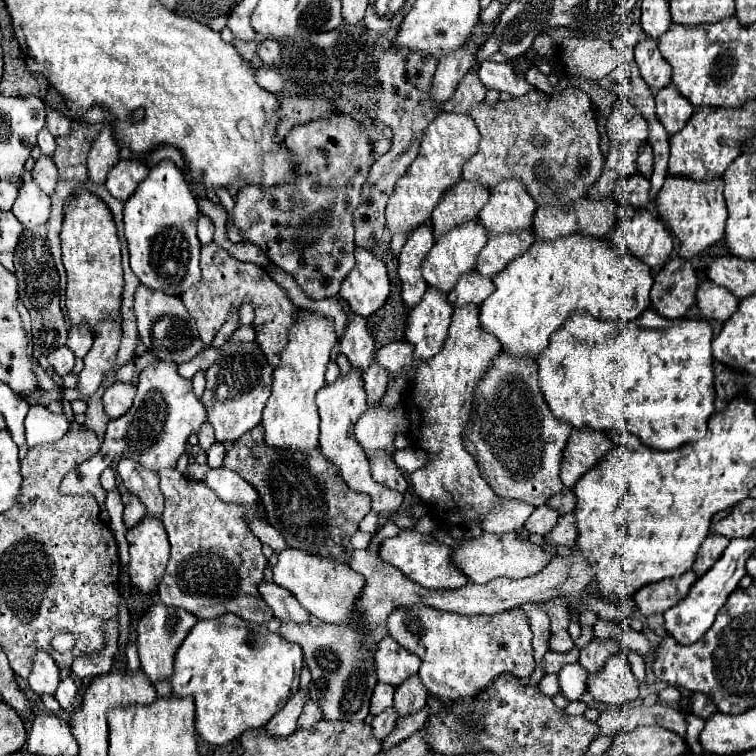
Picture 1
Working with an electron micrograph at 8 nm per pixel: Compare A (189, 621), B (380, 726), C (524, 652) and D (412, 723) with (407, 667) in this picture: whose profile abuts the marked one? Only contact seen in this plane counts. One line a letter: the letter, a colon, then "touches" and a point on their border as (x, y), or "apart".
A: apart
B: apart
C: touches (408, 651)
D: apart

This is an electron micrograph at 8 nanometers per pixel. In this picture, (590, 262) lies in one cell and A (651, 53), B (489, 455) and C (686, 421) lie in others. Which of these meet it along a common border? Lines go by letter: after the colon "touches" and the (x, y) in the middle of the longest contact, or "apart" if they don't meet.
A: apart
B: touches (518, 358)
C: touches (594, 317)

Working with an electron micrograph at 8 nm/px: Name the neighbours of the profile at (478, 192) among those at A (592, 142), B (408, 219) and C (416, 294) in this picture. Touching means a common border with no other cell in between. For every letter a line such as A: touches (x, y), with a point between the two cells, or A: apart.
A: touches (477, 182)
B: touches (440, 199)
C: touches (432, 231)

